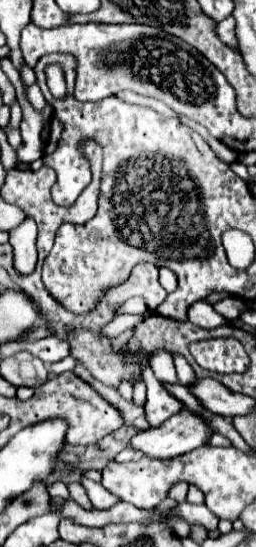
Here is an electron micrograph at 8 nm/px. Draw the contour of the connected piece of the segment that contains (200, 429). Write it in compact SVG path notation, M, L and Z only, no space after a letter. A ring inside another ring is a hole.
M181 409L161 427L151 427L137 433L131 439L131 445L153 459L171 459L207 445L211 435L213 429L201 415Z

